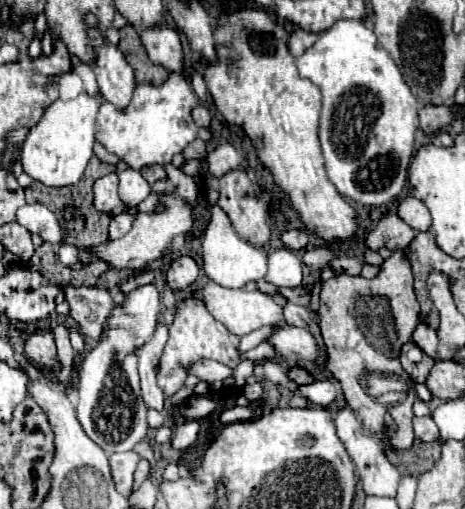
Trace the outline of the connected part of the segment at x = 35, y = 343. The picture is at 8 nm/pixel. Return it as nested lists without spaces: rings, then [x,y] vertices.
[[[34,332],[26,342],[26,356],[30,362],[36,362],[38,366],[50,370],[60,370],[58,358],[56,358],[56,346],[54,346],[54,334],[52,332]]]

